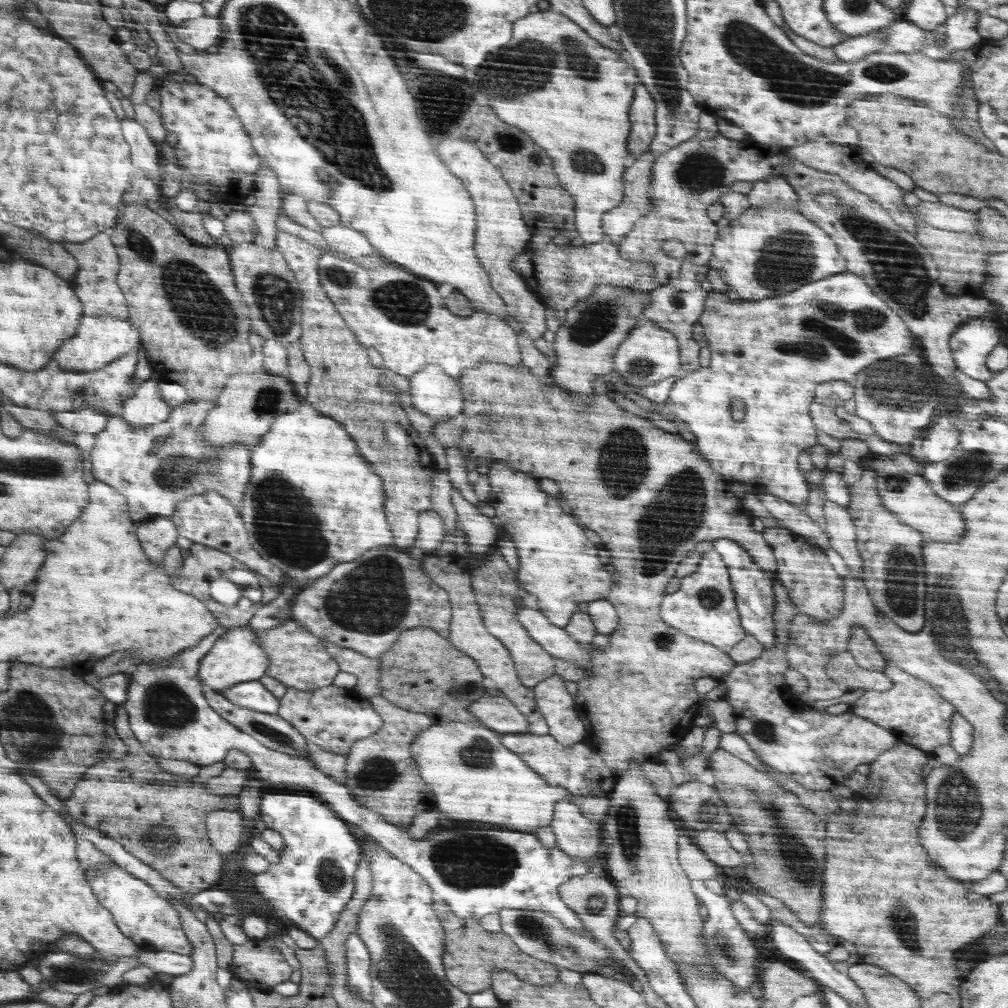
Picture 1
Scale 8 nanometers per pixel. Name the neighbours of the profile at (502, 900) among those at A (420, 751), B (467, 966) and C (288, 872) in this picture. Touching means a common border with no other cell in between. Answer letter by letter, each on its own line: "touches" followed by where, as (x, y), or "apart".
A: touches (514, 829)
B: touches (452, 911)
C: touches (273, 788)

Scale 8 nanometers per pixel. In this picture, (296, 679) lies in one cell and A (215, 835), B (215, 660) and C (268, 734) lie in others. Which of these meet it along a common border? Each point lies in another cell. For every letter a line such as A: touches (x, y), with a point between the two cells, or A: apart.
A: apart
B: touches (263, 650)
C: apart

